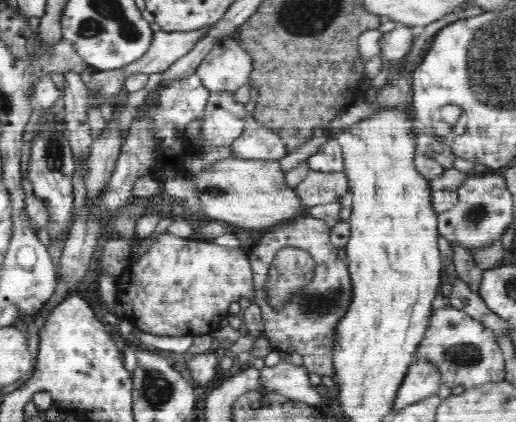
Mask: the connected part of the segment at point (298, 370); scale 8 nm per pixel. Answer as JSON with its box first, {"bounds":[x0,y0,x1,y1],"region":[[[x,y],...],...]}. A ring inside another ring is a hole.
{"bounds":[258,359,323,406],"region":[[[281,359],[273,367],[263,367],[261,372],[261,386],[258,391],[261,395],[275,392],[291,401],[308,403],[310,406],[319,405],[323,399],[311,385],[310,373],[305,366],[297,366]]]}

